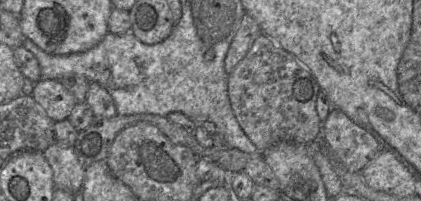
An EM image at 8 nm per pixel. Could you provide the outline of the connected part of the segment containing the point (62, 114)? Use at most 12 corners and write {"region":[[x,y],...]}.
{"region":[[40,79],[32,97],[55,122],[77,101],[61,80]]}

